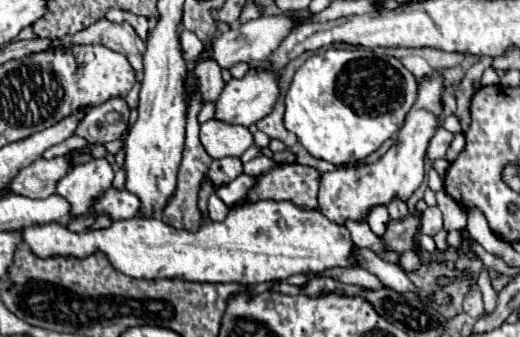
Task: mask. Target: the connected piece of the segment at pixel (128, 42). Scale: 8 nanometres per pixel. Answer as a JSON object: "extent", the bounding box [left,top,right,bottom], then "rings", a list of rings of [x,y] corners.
{"extent":[51,19,145,73],"rings":[[[101,19],[93,23],[93,27],[87,27],[75,35],[55,37],[51,43],[53,47],[63,47],[63,49],[83,43],[105,45],[117,53],[123,53],[136,73],[142,72],[145,43],[129,23],[111,23],[107,19]]]}

